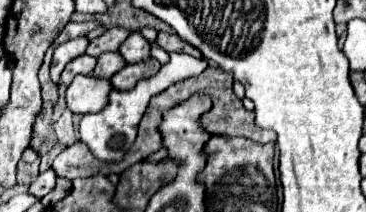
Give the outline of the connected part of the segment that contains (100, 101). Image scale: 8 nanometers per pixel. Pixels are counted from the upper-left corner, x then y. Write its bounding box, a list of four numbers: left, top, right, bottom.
[66,75,112,113]

